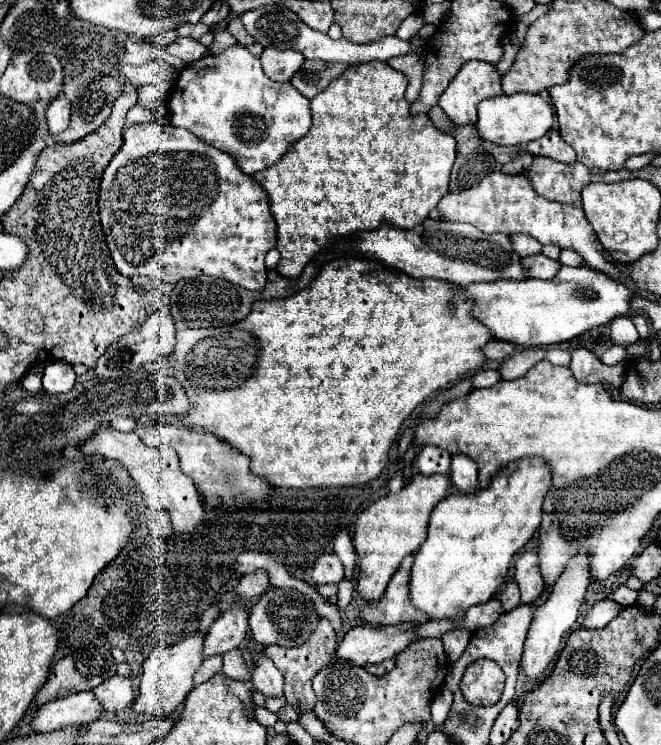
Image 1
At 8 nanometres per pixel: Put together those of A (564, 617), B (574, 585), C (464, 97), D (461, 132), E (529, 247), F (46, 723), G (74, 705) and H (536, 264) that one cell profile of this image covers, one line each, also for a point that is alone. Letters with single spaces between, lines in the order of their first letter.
A B
C
D
E
F G
H

